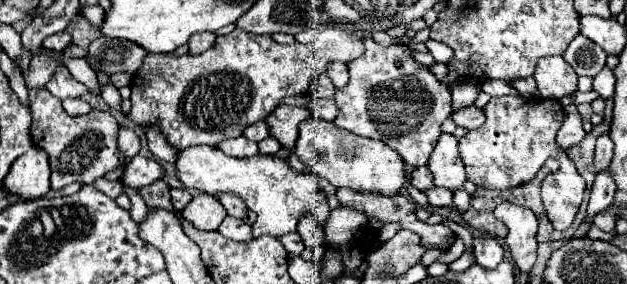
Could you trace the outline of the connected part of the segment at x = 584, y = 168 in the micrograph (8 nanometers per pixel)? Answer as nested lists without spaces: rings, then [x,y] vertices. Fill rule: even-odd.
[[[603,120],[599,126],[593,128],[593,132],[589,132],[581,140],[581,144],[567,150],[567,156],[573,160],[575,168],[583,176],[587,190],[591,190],[595,180],[595,140],[599,134],[607,134],[607,132],[609,132],[609,122]]]

